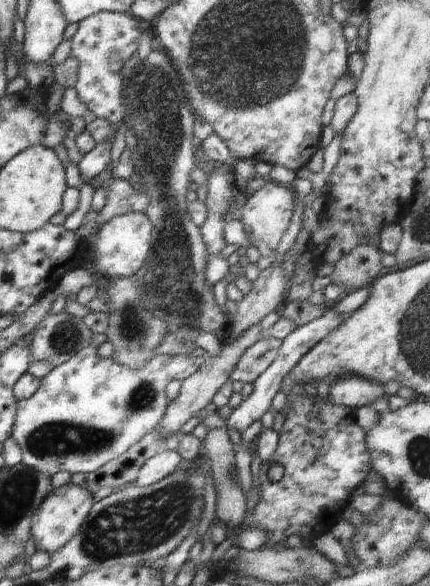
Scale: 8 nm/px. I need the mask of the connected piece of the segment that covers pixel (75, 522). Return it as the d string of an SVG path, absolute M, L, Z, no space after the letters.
M70 482L58 488L52 488L50 494L38 508L31 521L31 538L36 542L37 550L48 554L60 550L72 536L76 536L93 506L93 495L83 488Z

